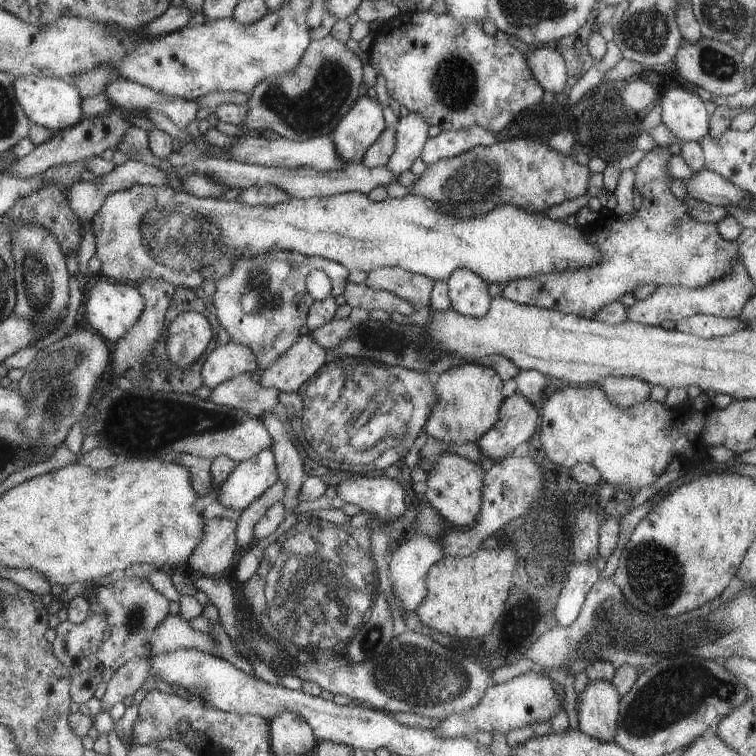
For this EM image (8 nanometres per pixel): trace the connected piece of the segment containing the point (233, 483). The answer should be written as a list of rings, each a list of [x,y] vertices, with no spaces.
[[[266,448],[260,455],[236,466],[219,488],[217,501],[226,508],[245,511],[278,480],[276,453]]]

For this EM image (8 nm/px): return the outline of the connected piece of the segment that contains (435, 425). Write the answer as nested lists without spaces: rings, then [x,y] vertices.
[[[465,361],[460,366],[452,366],[434,378],[434,390],[438,394],[438,404],[430,411],[425,431],[446,444],[476,443],[500,419],[502,396],[501,375],[496,369],[485,364]]]

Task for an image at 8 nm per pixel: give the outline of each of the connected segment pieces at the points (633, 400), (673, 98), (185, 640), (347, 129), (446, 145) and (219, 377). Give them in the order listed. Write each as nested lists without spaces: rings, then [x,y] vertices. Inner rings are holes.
[[[609,376],[602,382],[602,388],[609,396],[609,400],[618,408],[628,408],[645,403],[650,398],[652,385],[636,377]]]
[[[665,87],[662,108],[662,123],[680,142],[696,142],[705,138],[710,116],[706,112],[706,104],[696,94],[681,87]]]
[[[179,614],[169,615],[165,622],[153,632],[153,636],[150,636],[152,649],[150,657],[191,648],[217,656],[216,646],[218,645],[212,635],[194,630],[190,621],[184,620]]]
[[[363,94],[352,110],[338,123],[332,139],[336,142],[338,156],[345,164],[361,163],[366,152],[380,138],[384,128],[382,106],[374,98]]]
[[[480,127],[441,131],[437,136],[429,138],[421,158],[427,165],[436,164],[438,160],[453,159],[475,146],[497,143],[499,140],[496,136],[497,133]]]
[[[230,340],[227,344],[219,344],[206,358],[201,376],[204,385],[212,391],[225,383],[246,372],[257,370],[256,354],[248,346]]]

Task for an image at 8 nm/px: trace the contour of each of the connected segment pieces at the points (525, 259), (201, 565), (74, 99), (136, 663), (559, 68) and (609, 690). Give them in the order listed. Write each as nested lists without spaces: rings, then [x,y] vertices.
[[[134,185],[130,188],[119,190],[109,194],[104,199],[104,204],[95,212],[91,222],[92,234],[96,237],[96,256],[101,262],[101,271],[104,276],[114,278],[118,283],[134,284],[138,280],[152,279],[152,280],[163,280],[169,282],[175,287],[184,287],[189,289],[196,289],[202,286],[206,280],[225,279],[226,276],[230,276],[230,272],[234,270],[234,264],[238,262],[244,256],[244,258],[254,258],[256,260],[258,256],[265,255],[267,252],[272,251],[294,251],[300,255],[306,255],[307,257],[318,257],[326,258],[326,260],[332,260],[345,265],[350,271],[364,270],[367,273],[376,270],[377,268],[386,267],[398,267],[408,272],[421,274],[427,276],[435,281],[447,282],[450,275],[454,271],[460,268],[472,269],[478,276],[482,277],[482,280],[492,282],[500,282],[500,284],[508,284],[510,280],[518,279],[529,279],[530,276],[536,276],[541,274],[550,274],[553,272],[564,272],[569,270],[578,270],[578,268],[592,268],[596,264],[600,264],[605,256],[601,252],[600,248],[597,248],[592,241],[589,240],[589,236],[585,233],[585,228],[580,227],[577,223],[574,225],[568,225],[565,220],[554,220],[544,216],[542,212],[530,212],[529,209],[524,208],[512,208],[512,206],[502,206],[494,212],[488,212],[486,216],[482,218],[466,218],[462,220],[462,216],[455,216],[453,213],[445,212],[438,204],[436,200],[428,200],[428,198],[422,195],[405,195],[402,198],[388,197],[380,202],[372,201],[366,194],[360,192],[346,192],[342,194],[330,195],[327,197],[312,197],[309,199],[297,199],[288,198],[282,203],[278,203],[274,206],[268,205],[256,205],[249,206],[242,202],[234,200],[221,200],[218,197],[197,197],[193,194],[187,193],[186,191],[176,191],[170,185],[164,186],[150,186],[150,185]]]
[[[214,517],[205,520],[205,535],[187,560],[192,570],[204,576],[221,576],[230,566],[237,544],[237,521]]]
[[[42,74],[18,76],[15,80],[18,101],[21,102],[29,119],[36,124],[56,132],[65,129],[66,126],[78,124],[78,120],[82,118],[80,102],[83,97],[81,90],[72,81]]]
[[[132,658],[132,660],[126,662],[126,664],[122,664],[122,666],[118,667],[118,670],[114,671],[114,674],[107,682],[107,689],[101,699],[103,710],[108,710],[108,708],[112,708],[114,704],[122,702],[124,698],[128,698],[128,696],[133,696],[133,694],[142,686],[142,684],[144,684],[144,681],[150,680],[149,675],[149,658]]]
[[[540,46],[535,47],[528,56],[530,68],[545,92],[562,92],[570,74],[562,54],[552,47]]]
[[[590,680],[578,698],[579,730],[596,740],[614,742],[620,708],[620,696],[613,683]]]

